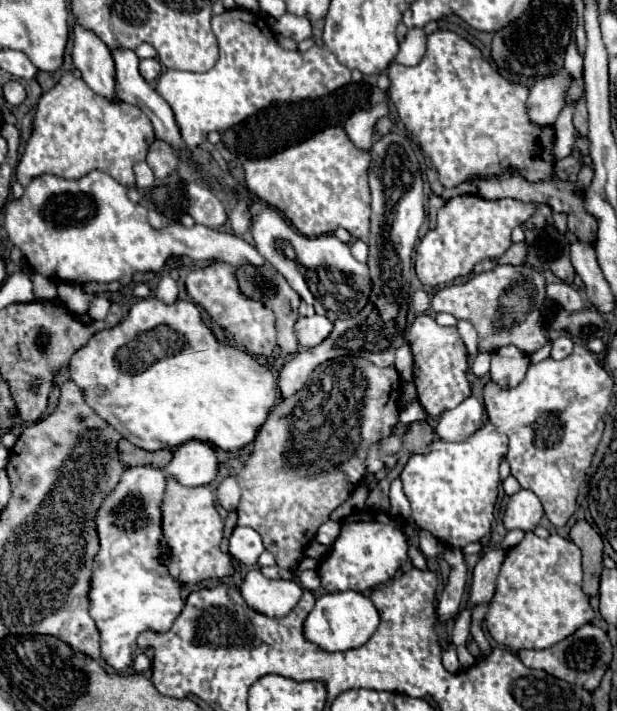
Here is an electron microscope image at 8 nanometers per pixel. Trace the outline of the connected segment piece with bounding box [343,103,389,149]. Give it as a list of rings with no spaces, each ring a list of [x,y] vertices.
[[[377,103],[371,109],[361,109],[361,111],[353,113],[343,123],[343,129],[347,131],[347,135],[355,143],[355,147],[359,147],[359,149],[371,149],[371,143],[373,143],[373,127],[387,113],[389,113],[387,103]]]

